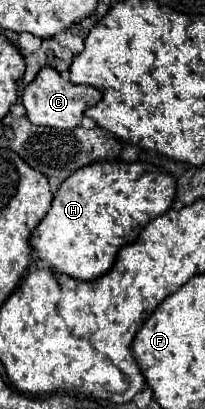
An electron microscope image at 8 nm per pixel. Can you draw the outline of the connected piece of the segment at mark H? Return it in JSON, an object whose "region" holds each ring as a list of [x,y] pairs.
{"region":[[[95,162],[73,172],[57,190],[53,206],[31,232],[29,244],[39,260],[55,272],[77,280],[103,276],[117,252],[133,242],[151,218],[169,210],[175,196],[175,180],[151,164]]]}

